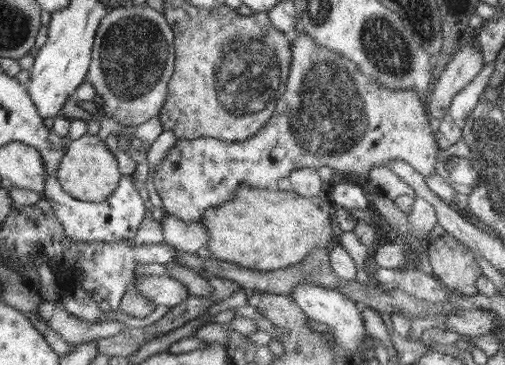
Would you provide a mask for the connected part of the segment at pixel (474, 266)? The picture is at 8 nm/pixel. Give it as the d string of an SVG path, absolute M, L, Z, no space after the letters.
M449 233L439 236L429 243L428 255L434 274L448 288L469 296L479 293L475 282L483 272L474 252L457 238Z

